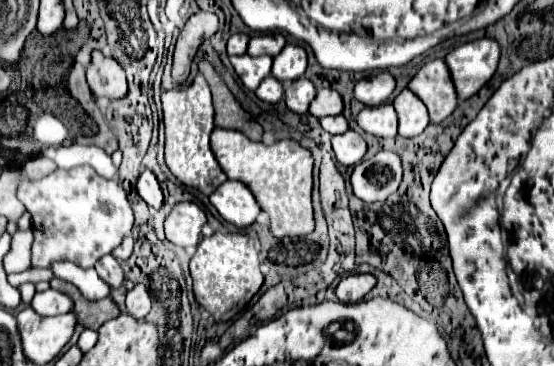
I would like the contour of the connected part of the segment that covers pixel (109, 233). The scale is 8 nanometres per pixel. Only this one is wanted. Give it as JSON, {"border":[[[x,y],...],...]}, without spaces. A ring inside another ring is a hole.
{"border":[[[90,166],[54,170],[40,180],[20,176],[16,196],[32,214],[32,268],[50,268],[60,260],[92,268],[96,260],[110,254],[130,234],[134,224],[132,208],[120,182],[100,178]]]}

